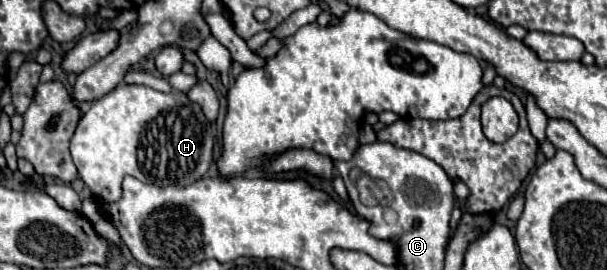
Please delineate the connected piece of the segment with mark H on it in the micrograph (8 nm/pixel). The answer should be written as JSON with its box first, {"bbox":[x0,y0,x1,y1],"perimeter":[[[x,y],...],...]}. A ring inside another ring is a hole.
{"bbox":[71,84,213,200],"perimeter":[[[117,84],[115,90],[95,100],[91,108],[81,116],[77,130],[71,138],[71,156],[77,166],[81,180],[91,188],[93,196],[103,196],[103,200],[119,200],[123,176],[135,176],[147,184],[159,186],[183,186],[199,180],[211,166],[213,160],[213,134],[211,124],[205,118],[201,106],[191,102],[183,92],[159,92],[149,86]]]}

